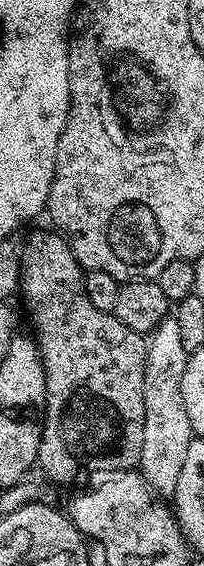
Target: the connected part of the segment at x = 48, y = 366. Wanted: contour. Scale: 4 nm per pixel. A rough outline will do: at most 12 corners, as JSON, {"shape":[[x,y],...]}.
{"shape":[[62,233],[19,294],[47,385],[37,466],[138,467],[148,339],[93,308]]}

